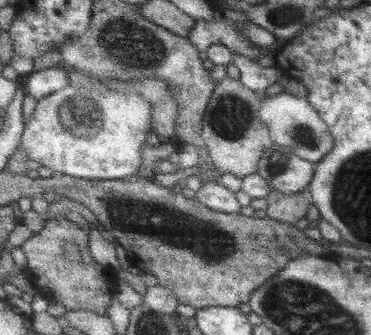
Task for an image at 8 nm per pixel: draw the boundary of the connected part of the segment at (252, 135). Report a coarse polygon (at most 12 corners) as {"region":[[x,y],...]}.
{"region":[[240,79],[216,85],[202,138],[222,174],[255,174],[275,144],[263,99]]}

